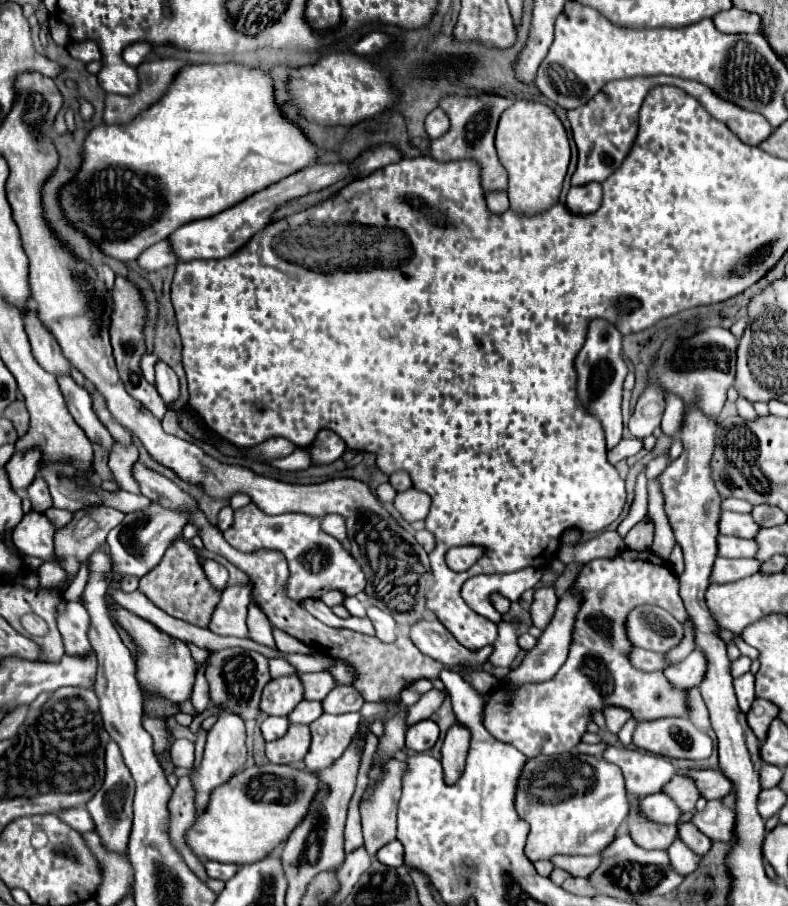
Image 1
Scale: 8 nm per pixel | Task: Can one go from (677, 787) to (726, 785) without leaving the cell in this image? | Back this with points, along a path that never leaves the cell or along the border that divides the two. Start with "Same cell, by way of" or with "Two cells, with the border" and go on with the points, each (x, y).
Two cells, with the border (678, 772), (683, 773), (683, 775), (691, 776), (696, 781), (697, 787), (700, 789), (701, 797)

